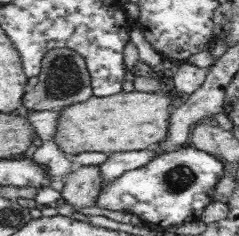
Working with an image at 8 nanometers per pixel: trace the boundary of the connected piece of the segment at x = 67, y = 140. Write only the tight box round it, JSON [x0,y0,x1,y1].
[51,91,171,156]

